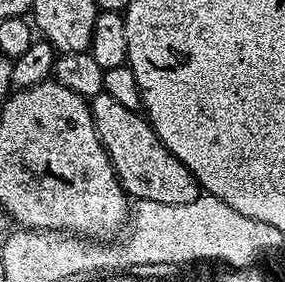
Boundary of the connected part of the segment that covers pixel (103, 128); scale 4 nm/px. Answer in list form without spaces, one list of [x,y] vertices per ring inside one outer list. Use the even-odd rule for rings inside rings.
[[[99,91],[89,104],[93,121],[97,127],[97,135],[113,163],[115,173],[127,192],[128,198],[136,202],[152,201],[153,203],[193,203],[201,196],[197,179],[177,159],[177,155],[170,153],[161,143],[155,133],[155,128],[142,112],[125,107],[113,99],[113,95]]]

